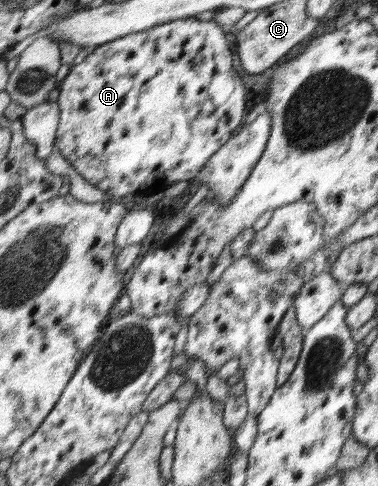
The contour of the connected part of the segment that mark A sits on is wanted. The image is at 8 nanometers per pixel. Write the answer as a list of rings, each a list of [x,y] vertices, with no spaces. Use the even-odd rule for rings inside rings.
[[[196,17],[180,18],[165,24],[158,24],[156,27],[131,33],[118,38],[118,40],[92,48],[79,64],[70,67],[63,82],[57,86],[60,94],[56,103],[60,108],[60,119],[55,148],[87,182],[99,190],[109,193],[113,200],[124,201],[127,194],[137,194],[141,197],[162,193],[174,182],[189,181],[200,171],[211,155],[230,139],[235,128],[239,128],[239,124],[241,124],[241,118],[245,112],[245,98],[243,97],[245,89],[231,60],[229,40],[227,40],[227,33],[223,32],[223,28],[214,20],[201,21]]]

